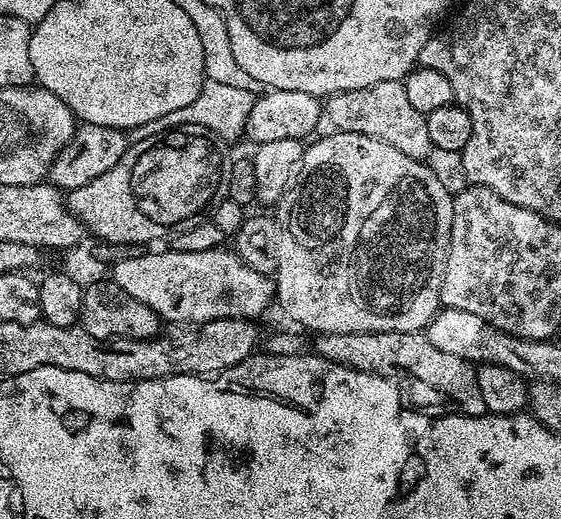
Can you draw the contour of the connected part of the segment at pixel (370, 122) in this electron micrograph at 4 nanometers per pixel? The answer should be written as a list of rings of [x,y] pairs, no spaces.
[[[379,81],[379,85],[340,91],[337,95],[328,96],[323,111],[336,130],[363,133],[367,137],[387,141],[387,145],[395,145],[399,153],[407,153],[407,157],[412,159],[425,161],[430,158],[429,154],[434,154],[431,137],[427,137],[426,114],[411,105],[404,82]]]

